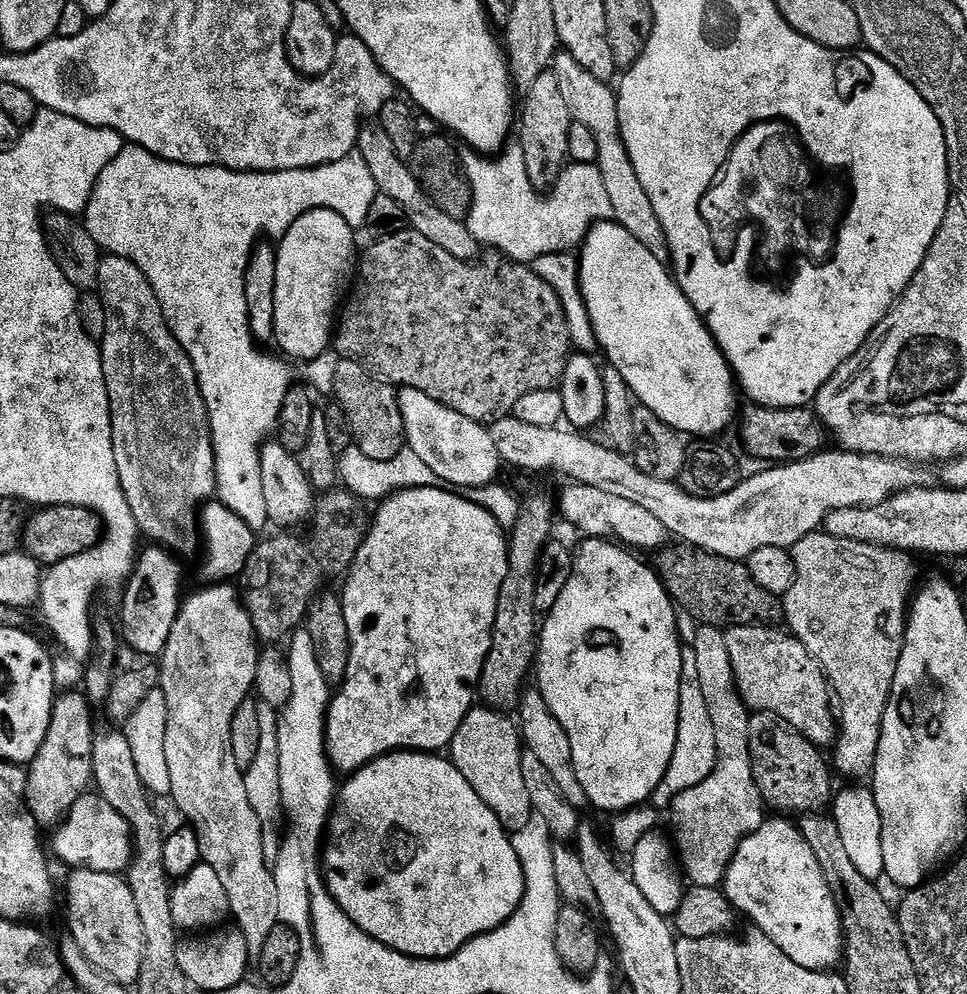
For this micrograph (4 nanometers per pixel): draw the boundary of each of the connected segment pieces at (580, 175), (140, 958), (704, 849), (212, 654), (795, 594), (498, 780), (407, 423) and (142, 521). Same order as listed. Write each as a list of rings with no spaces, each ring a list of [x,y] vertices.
[[[509,143],[498,158],[468,150],[462,159],[472,187],[472,208],[466,221],[470,234],[485,249],[495,250],[520,264],[531,265],[543,255],[579,249],[588,231],[595,224],[611,220],[614,214],[610,190],[606,190],[606,182],[602,182],[595,164],[569,163],[556,185],[544,195],[533,188],[526,174],[519,143]]]
[[[77,868],[68,880],[68,928],[71,939],[84,951],[95,968],[105,974],[129,972],[132,978],[139,977],[144,961],[144,935],[142,918],[138,918],[138,906],[134,903],[134,894],[127,879],[115,872],[95,872],[89,868]]]
[[[707,626],[697,629],[690,650],[698,666],[702,694],[706,694],[710,722],[714,722],[716,769],[698,786],[690,786],[690,790],[674,798],[670,809],[671,835],[687,883],[720,888],[740,843],[764,825],[766,805],[756,785],[750,758],[750,709],[740,693],[733,690],[736,679],[734,666],[730,666],[730,650],[726,650],[725,629]]]
[[[212,582],[207,585],[209,588],[200,588],[193,596],[185,595],[183,597],[180,612],[177,614],[176,621],[174,622],[174,630],[170,630],[170,638],[166,642],[162,655],[159,657],[159,691],[164,693],[163,707],[165,709],[168,708],[168,721],[165,724],[163,721],[162,724],[162,759],[166,762],[166,766],[170,766],[170,800],[176,803],[177,810],[188,819],[185,821],[196,832],[198,842],[200,843],[201,861],[207,865],[213,876],[218,877],[222,881],[222,886],[226,886],[226,898],[230,898],[230,906],[232,907],[230,916],[234,921],[235,927],[239,928],[246,938],[249,957],[258,958],[262,954],[262,946],[266,946],[266,938],[270,938],[270,930],[274,930],[277,924],[280,923],[280,915],[278,914],[278,886],[276,885],[273,869],[266,862],[264,851],[262,850],[262,830],[264,829],[264,824],[258,818],[258,814],[254,814],[254,806],[250,806],[250,798],[246,798],[245,769],[240,768],[238,762],[234,762],[234,746],[230,742],[230,734],[232,733],[232,723],[236,717],[236,711],[240,709],[244,700],[249,699],[253,695],[262,648],[261,645],[256,645],[258,643],[256,628],[252,625],[252,615],[248,613],[245,601],[243,599],[240,601],[239,594],[230,585],[231,583],[228,582]]]
[[[827,534],[802,538],[790,551],[792,561],[796,563],[796,577],[790,590],[782,597],[782,616],[785,621],[788,619],[791,635],[802,641],[810,655],[820,663],[831,691],[838,697],[835,771],[844,776],[871,777],[872,768],[876,765],[884,711],[892,693],[898,658],[904,648],[910,597],[917,587],[916,564],[912,561],[915,559],[897,548],[850,542],[846,538],[834,538]]]
[[[474,706],[468,711],[450,745],[453,766],[470,786],[474,786],[474,794],[494,810],[498,822],[502,822],[509,834],[522,830],[534,815],[526,781],[522,779],[524,751],[517,721],[511,715],[487,706]]]
[[[400,388],[398,395],[407,447],[438,474],[441,482],[456,490],[487,488],[497,483],[502,461],[495,435],[485,425],[450,410],[430,394],[422,394],[422,390]]]
[[[105,255],[98,270],[100,283],[98,295],[106,306],[106,334],[100,344],[100,355],[104,358],[104,377],[108,386],[108,397],[112,406],[112,437],[114,438],[114,460],[118,462],[118,476],[120,485],[126,494],[126,502],[130,502],[130,510],[134,510],[134,518],[138,522],[141,533],[148,536],[153,545],[159,546],[181,557],[188,556],[202,544],[202,532],[198,525],[201,523],[201,509],[217,495],[216,490],[216,441],[214,439],[214,420],[210,415],[210,404],[204,395],[201,377],[198,375],[197,365],[188,352],[174,338],[170,326],[164,317],[158,296],[154,294],[154,286],[146,278],[146,274],[126,257]]]

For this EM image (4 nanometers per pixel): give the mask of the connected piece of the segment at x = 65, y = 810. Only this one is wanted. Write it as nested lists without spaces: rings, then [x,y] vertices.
[[[61,691],[52,708],[52,721],[42,750],[27,765],[28,781],[22,799],[28,805],[28,813],[41,829],[55,829],[64,823],[74,802],[89,791],[92,779],[92,755],[94,754],[94,727],[92,728],[94,705],[83,691]]]

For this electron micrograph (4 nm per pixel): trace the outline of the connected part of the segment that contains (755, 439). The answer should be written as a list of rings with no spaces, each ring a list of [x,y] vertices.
[[[748,406],[748,409],[743,409],[742,419],[739,421],[740,424],[740,440],[744,443],[744,448],[753,456],[756,460],[765,460],[763,463],[768,466],[783,466],[785,464],[793,464],[799,460],[808,460],[811,456],[819,456],[822,449],[825,447],[824,444],[827,440],[830,440],[830,433],[822,419],[821,413],[819,411],[811,412],[813,409],[811,407],[805,406],[803,408],[765,408],[763,406]]]

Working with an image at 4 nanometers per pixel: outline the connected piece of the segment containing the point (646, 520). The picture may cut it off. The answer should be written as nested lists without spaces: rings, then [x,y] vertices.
[[[575,482],[558,499],[558,512],[565,516],[574,527],[588,538],[611,538],[632,550],[645,548],[649,554],[665,547],[670,537],[666,526],[655,514],[650,514],[642,506],[630,502],[627,498],[617,498],[615,494],[606,494],[602,490],[594,490],[594,486],[586,486]]]

